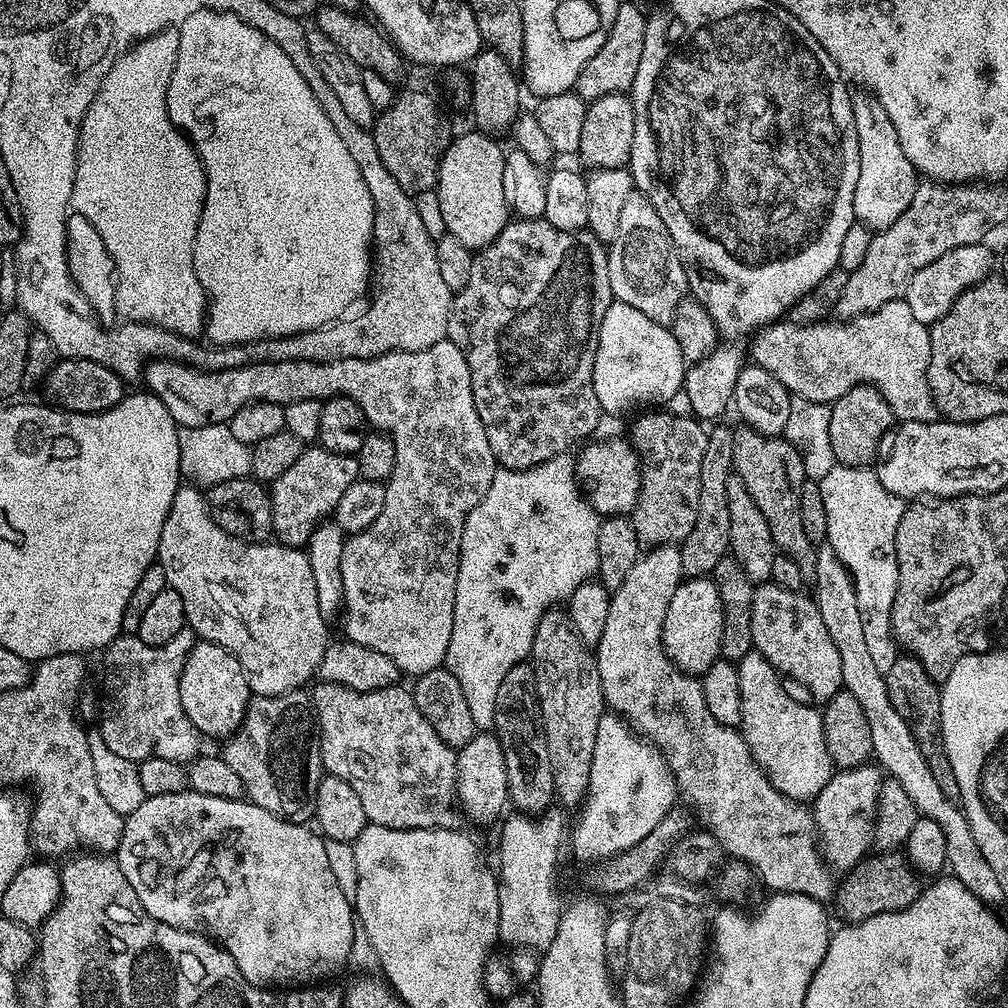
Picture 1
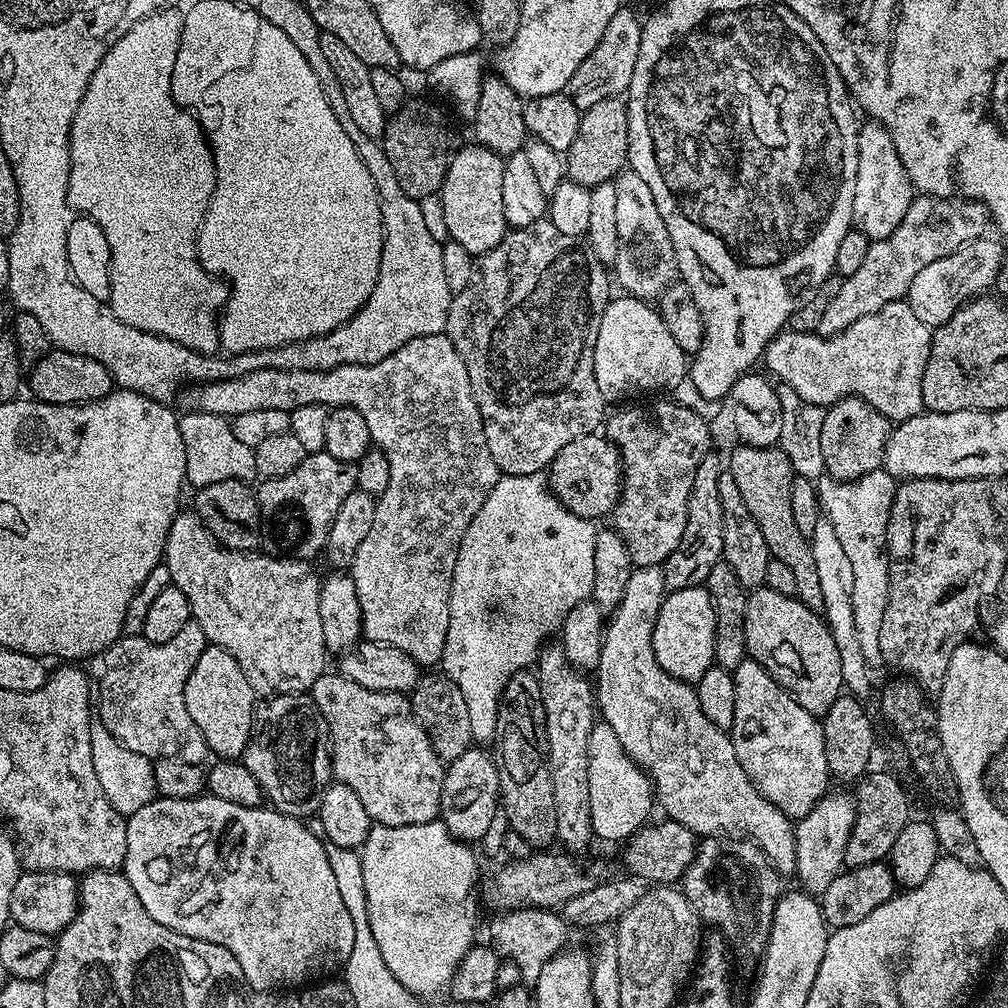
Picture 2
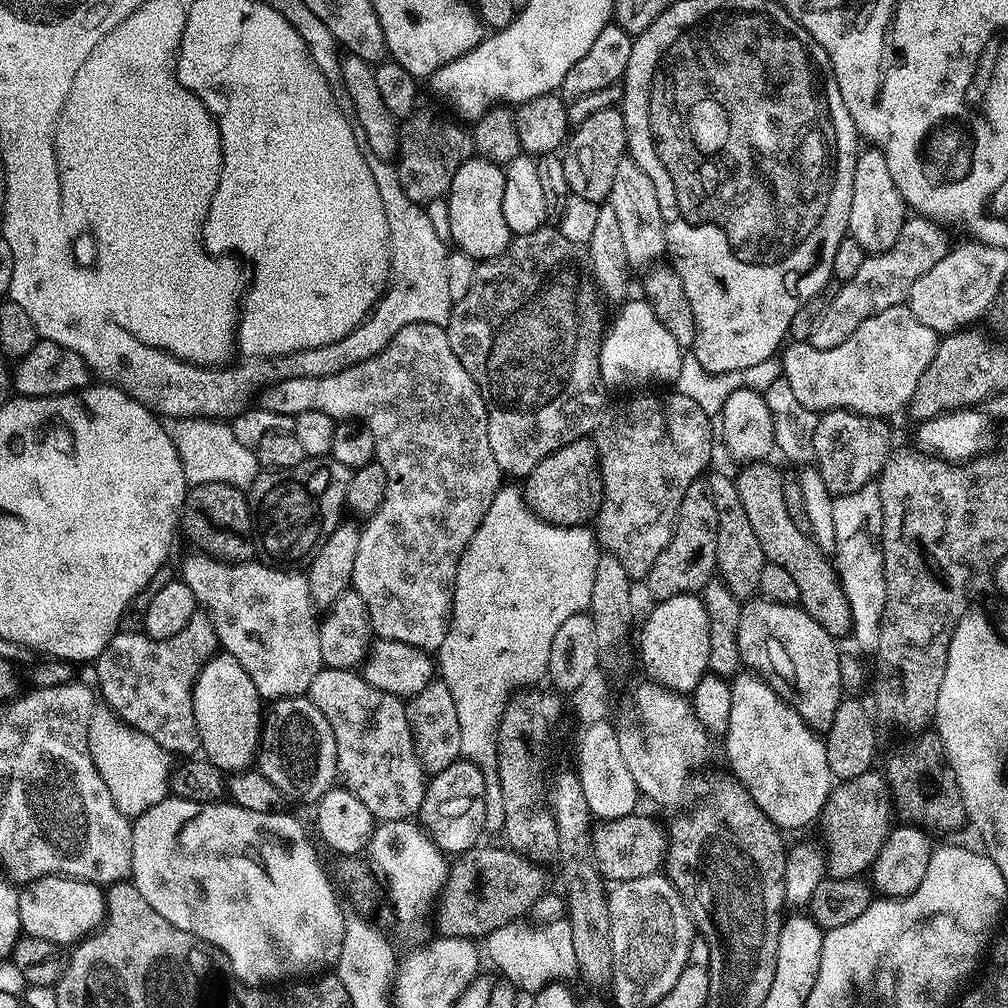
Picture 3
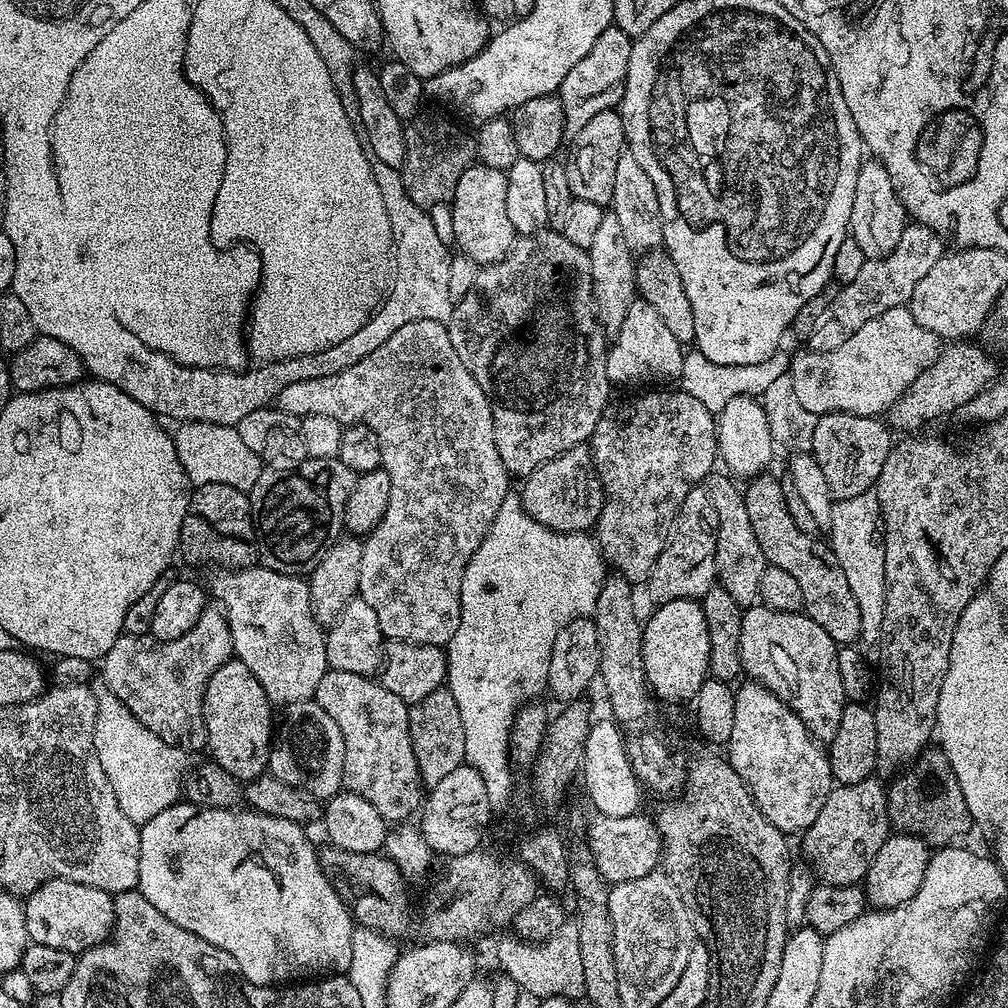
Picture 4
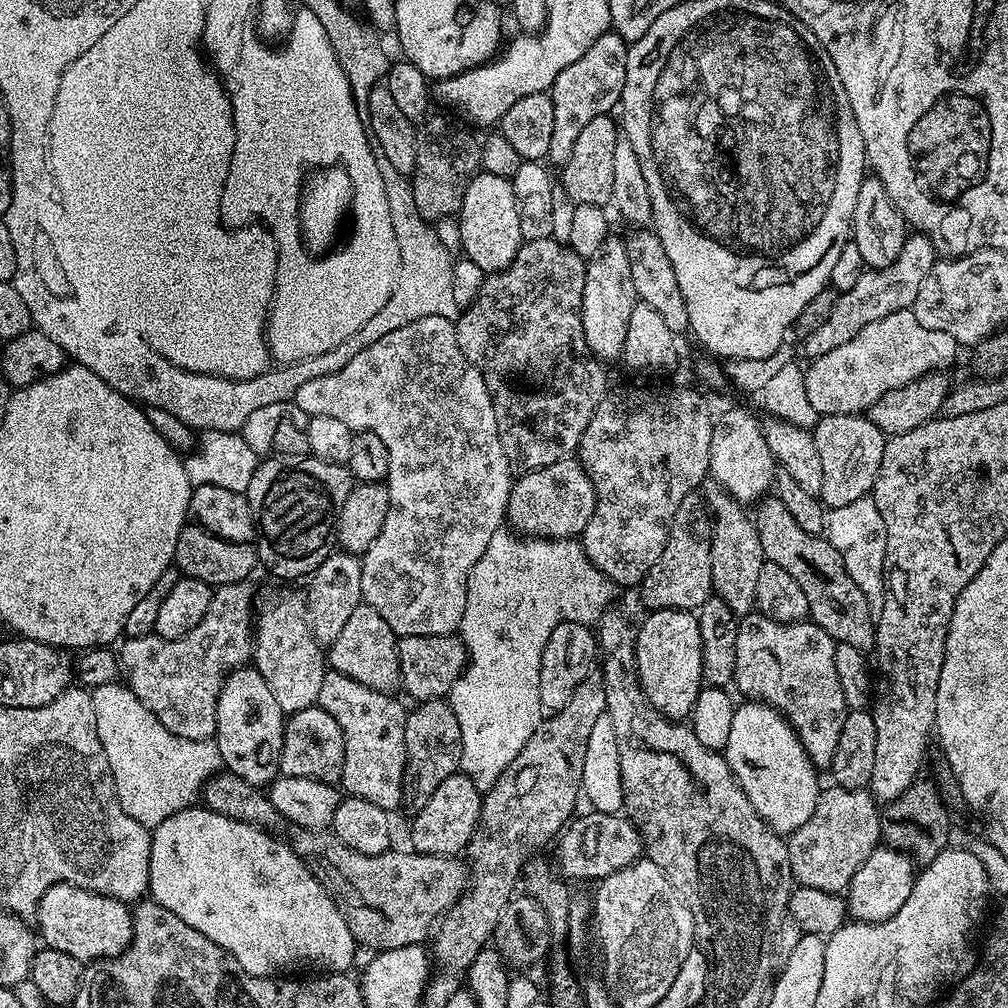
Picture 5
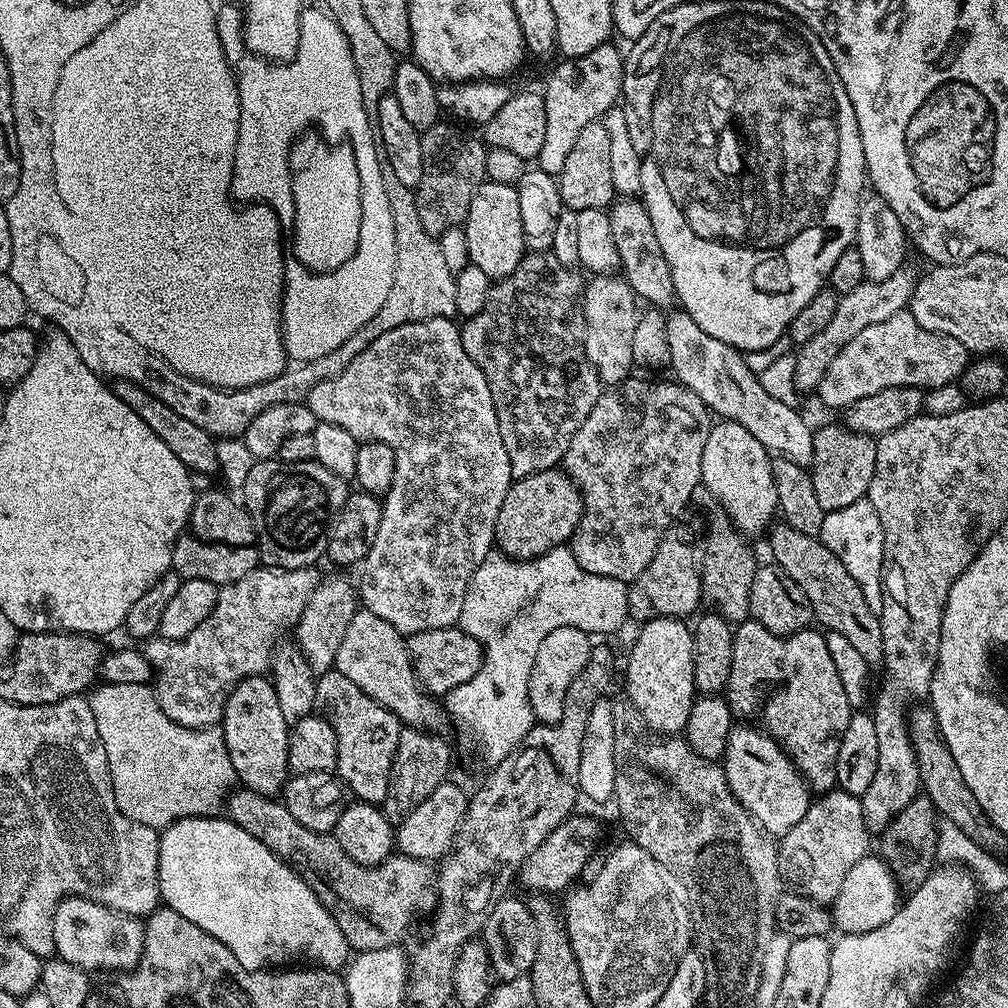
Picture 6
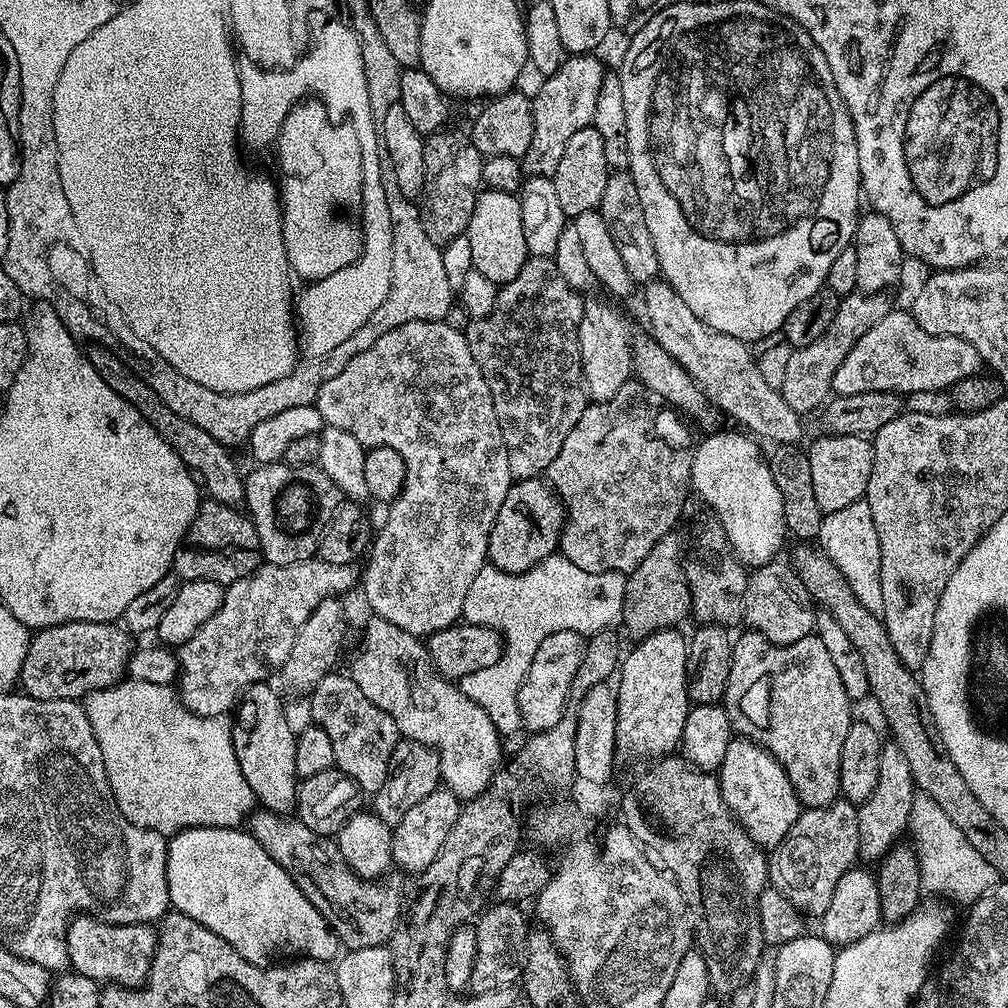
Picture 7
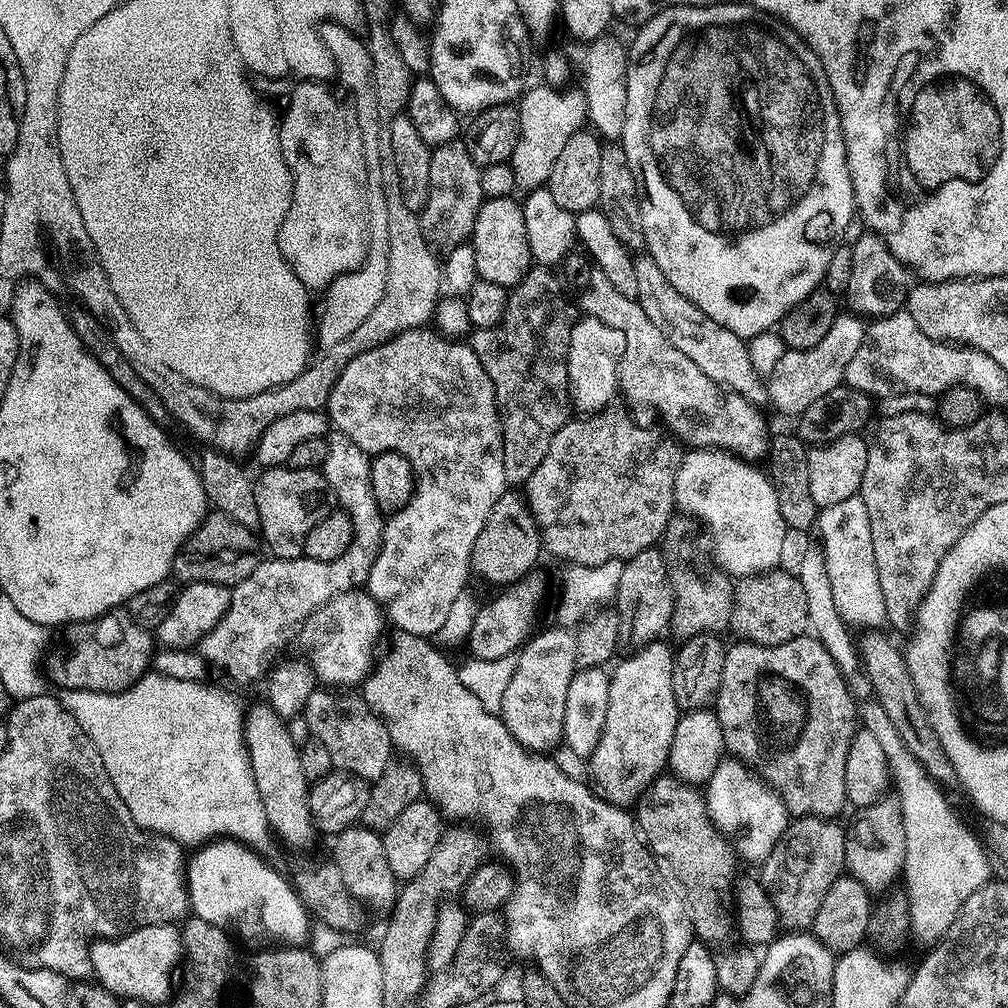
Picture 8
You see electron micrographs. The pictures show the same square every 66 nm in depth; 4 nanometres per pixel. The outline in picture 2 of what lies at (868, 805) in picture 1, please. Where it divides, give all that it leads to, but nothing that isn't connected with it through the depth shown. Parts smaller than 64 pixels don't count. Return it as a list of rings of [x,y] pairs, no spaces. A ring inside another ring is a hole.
[[[829,791],[814,806],[814,810],[810,810],[810,814],[799,817],[796,829],[796,870],[795,879],[800,879],[799,887],[809,894],[819,894],[826,890],[826,886],[830,886],[830,882],[834,882],[834,878],[838,878],[840,872],[845,871],[846,865],[844,855],[846,854],[846,846],[850,842],[850,834],[852,827],[856,821],[856,801],[851,795],[848,796],[844,792]]]

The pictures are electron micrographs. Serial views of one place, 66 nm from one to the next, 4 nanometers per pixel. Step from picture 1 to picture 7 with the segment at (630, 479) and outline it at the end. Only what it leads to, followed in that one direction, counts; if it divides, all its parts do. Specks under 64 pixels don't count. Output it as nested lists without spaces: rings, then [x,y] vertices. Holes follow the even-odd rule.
[[[540,478],[515,481],[502,506],[498,506],[498,518],[494,518],[492,523],[487,563],[503,572],[522,574],[559,549],[563,528],[564,503],[551,484]],[[532,516],[536,516],[536,520]]]

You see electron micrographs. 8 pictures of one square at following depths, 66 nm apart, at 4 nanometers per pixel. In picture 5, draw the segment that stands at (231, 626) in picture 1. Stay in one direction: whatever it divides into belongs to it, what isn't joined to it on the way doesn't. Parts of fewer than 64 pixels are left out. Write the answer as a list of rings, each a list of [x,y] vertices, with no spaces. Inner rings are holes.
[[[280,592],[254,620],[254,643],[251,663],[266,678],[278,706],[286,714],[306,710],[316,704],[318,690],[326,671],[326,652],[317,643],[308,625],[308,609],[303,595]]]

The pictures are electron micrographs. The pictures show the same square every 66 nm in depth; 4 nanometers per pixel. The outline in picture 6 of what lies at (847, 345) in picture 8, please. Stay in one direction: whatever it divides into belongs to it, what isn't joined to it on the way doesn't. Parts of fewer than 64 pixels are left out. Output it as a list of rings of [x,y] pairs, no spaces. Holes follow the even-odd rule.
[[[902,267],[890,278],[881,280],[865,279],[864,283],[854,286],[854,290],[843,293],[837,302],[837,309],[829,323],[805,344],[799,345],[795,353],[794,382],[801,393],[819,389],[822,374],[826,374],[826,366],[838,358],[842,346],[851,342],[866,326],[874,326],[874,322],[886,322],[894,314],[905,311],[911,305],[912,291],[916,288],[914,276]]]

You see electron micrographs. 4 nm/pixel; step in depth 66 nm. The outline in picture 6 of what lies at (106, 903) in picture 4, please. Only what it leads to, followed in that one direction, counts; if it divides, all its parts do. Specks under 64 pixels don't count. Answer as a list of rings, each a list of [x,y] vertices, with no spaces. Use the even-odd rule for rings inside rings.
[[[67,896],[54,910],[54,946],[55,955],[59,959],[83,968],[89,974],[104,971],[108,974],[129,972],[142,958],[144,925],[135,916],[115,912],[93,900],[87,900],[81,896]]]

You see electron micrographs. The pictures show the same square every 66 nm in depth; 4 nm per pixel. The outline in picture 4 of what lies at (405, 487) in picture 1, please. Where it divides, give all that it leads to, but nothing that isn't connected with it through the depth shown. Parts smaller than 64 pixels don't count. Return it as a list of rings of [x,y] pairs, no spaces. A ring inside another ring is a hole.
[[[439,320],[406,322],[406,326],[390,334],[390,338],[386,338],[386,342],[382,342],[382,346],[374,350],[374,354],[366,354],[362,362],[354,362],[354,366],[346,366],[346,370],[338,370],[338,374],[330,374],[326,378],[310,378],[310,382],[294,382],[291,386],[286,386],[282,394],[276,396],[274,404],[289,418],[323,414],[345,426],[365,424],[370,426],[370,430],[374,430],[374,434],[378,434],[378,442],[382,442],[382,467],[386,470],[386,474],[390,474],[390,506],[386,506],[386,514],[382,514],[382,522],[378,522],[376,529],[369,532],[363,541],[358,596],[372,607],[374,614],[378,614],[380,633],[388,640],[447,646],[454,638],[454,630],[458,630],[460,621],[462,574],[474,550],[478,550],[478,546],[482,544],[482,538],[490,530],[494,514],[498,512],[498,506],[510,495],[510,488],[508,488],[510,474],[506,466],[502,466],[502,458],[498,458],[498,446],[494,446],[494,418],[488,396],[482,390],[482,386],[478,386],[474,374],[470,374],[470,370],[462,366],[462,358],[458,358],[458,350],[454,350],[454,345],[450,342],[447,323]]]

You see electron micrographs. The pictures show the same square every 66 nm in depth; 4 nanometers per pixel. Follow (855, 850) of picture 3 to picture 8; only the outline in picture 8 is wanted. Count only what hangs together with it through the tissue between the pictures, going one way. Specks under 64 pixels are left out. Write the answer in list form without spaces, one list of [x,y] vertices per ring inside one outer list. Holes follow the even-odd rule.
[[[802,816],[793,819],[782,838],[770,850],[770,854],[759,865],[758,879],[766,894],[774,902],[781,923],[790,930],[811,929],[826,890],[845,871],[846,842],[845,825],[836,824],[835,819],[822,816]]]

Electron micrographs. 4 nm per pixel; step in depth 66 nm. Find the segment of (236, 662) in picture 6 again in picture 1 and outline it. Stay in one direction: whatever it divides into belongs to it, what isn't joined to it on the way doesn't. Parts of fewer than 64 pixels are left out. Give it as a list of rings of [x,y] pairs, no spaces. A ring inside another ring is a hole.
[[[186,626],[162,646],[150,646],[135,634],[121,634],[103,649],[104,701],[98,730],[114,754],[133,762],[150,758],[191,762],[201,755],[200,731],[186,718],[180,697],[182,666],[196,643],[196,633]]]

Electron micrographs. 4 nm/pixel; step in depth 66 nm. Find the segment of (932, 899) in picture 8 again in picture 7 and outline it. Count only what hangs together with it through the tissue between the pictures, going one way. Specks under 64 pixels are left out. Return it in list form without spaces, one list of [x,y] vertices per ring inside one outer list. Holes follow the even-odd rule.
[[[923,794],[916,795],[908,826],[920,867],[920,886],[927,895],[928,892],[932,895],[929,897],[953,900],[956,904],[968,906],[997,883],[994,866],[990,866],[990,862],[986,862],[986,858],[982,858],[982,854],[978,854],[978,850],[970,846],[966,834],[962,834],[962,830],[958,830],[958,826],[950,822],[950,817],[938,807],[934,798]]]

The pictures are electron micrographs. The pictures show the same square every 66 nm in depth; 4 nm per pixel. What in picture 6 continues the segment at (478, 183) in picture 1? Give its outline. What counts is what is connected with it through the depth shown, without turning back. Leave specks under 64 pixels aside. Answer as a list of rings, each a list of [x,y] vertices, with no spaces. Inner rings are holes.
[[[490,179],[477,184],[462,227],[466,234],[466,247],[470,249],[470,264],[478,266],[493,282],[514,274],[518,262],[522,262],[526,255],[526,249],[522,234],[522,210],[513,185]]]

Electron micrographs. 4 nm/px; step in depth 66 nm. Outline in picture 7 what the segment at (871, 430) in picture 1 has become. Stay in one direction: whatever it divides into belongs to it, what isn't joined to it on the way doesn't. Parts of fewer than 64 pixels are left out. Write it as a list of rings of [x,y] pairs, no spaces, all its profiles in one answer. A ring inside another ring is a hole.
[[[862,436],[820,437],[806,448],[810,462],[810,479],[814,481],[814,498],[826,514],[843,510],[850,502],[864,499],[864,491],[870,482],[872,469],[872,441]]]

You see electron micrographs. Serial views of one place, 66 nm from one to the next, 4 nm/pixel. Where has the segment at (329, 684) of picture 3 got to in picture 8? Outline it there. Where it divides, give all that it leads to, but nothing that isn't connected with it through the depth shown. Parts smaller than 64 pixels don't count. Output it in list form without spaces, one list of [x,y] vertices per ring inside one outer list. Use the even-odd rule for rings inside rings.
[[[318,686],[314,694],[310,694],[302,714],[306,718],[309,737],[322,742],[322,746],[326,746],[326,750],[329,751],[333,769],[349,772],[371,782],[382,778],[382,770],[386,770],[386,766],[394,759],[394,745],[382,717],[365,702],[363,695],[356,693],[355,696],[352,692],[355,691],[341,690],[336,686]]]

